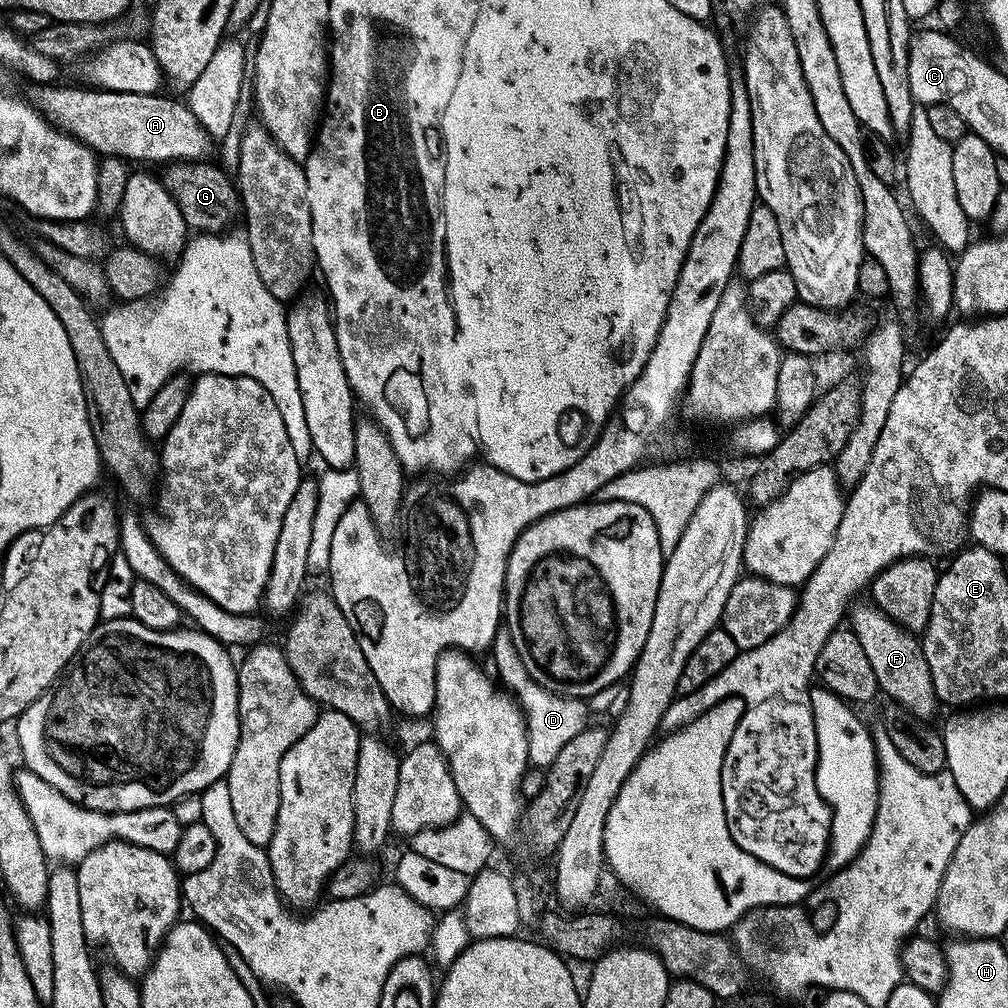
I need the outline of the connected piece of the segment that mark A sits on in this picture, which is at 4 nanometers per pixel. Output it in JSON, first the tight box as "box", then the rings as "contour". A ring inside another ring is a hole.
{"box":[40,86,210,165],"contour":[[[95,86],[84,88],[44,88],[40,92],[40,113],[56,127],[69,132],[101,157],[120,156],[127,162],[149,160],[167,165],[185,160],[203,161],[210,137],[194,118],[183,99],[171,100],[165,94],[105,92]]]}

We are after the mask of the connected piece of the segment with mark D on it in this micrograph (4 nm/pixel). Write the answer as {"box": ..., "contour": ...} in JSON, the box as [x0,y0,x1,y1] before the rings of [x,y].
{"box":[490,626,589,769],"contour":[[[501,626],[492,639],[490,657],[496,663],[495,675],[499,683],[514,697],[517,704],[520,705],[524,721],[528,727],[528,758],[535,767],[547,769],[548,765],[558,758],[562,746],[574,738],[583,728],[589,727],[588,708],[583,699],[573,698],[570,696],[561,696],[542,687],[526,670],[514,642],[510,638],[507,627]]]}

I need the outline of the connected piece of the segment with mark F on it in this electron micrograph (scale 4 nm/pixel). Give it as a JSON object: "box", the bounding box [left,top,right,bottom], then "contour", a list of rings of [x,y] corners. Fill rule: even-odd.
{"box":[850,602,938,721],"contour":[[[856,602],[851,605],[850,608],[850,620],[852,616],[852,623],[850,623],[850,629],[852,630],[853,634],[857,636],[858,641],[862,644],[863,653],[866,654],[867,661],[870,662],[871,669],[874,670],[874,675],[877,678],[877,686],[879,688],[879,691],[883,693],[885,696],[888,695],[887,698],[891,703],[900,705],[901,708],[905,708],[910,714],[914,714],[918,719],[920,720],[927,720],[931,721],[933,719],[932,715],[936,712],[936,707],[938,707],[938,701],[936,699],[936,694],[934,690],[934,683],[931,682],[931,676],[930,676],[930,668],[927,666],[926,662],[926,656],[923,653],[923,646],[921,644],[921,641],[917,639],[913,633],[910,633],[905,630],[898,622],[894,622],[884,611],[881,610],[881,608],[877,608],[875,604],[871,602],[865,602],[865,604],[860,604],[861,602]]]}

